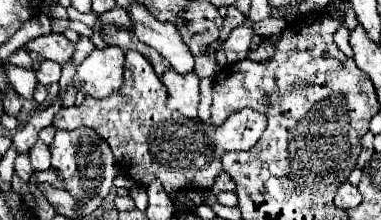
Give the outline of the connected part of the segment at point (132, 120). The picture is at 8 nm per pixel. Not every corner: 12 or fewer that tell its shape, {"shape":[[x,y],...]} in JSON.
{"shape":[[126,51],[118,93],[52,125],[96,129],[126,177],[208,189],[220,153],[252,149],[266,117],[220,127],[166,109],[150,61]]}

